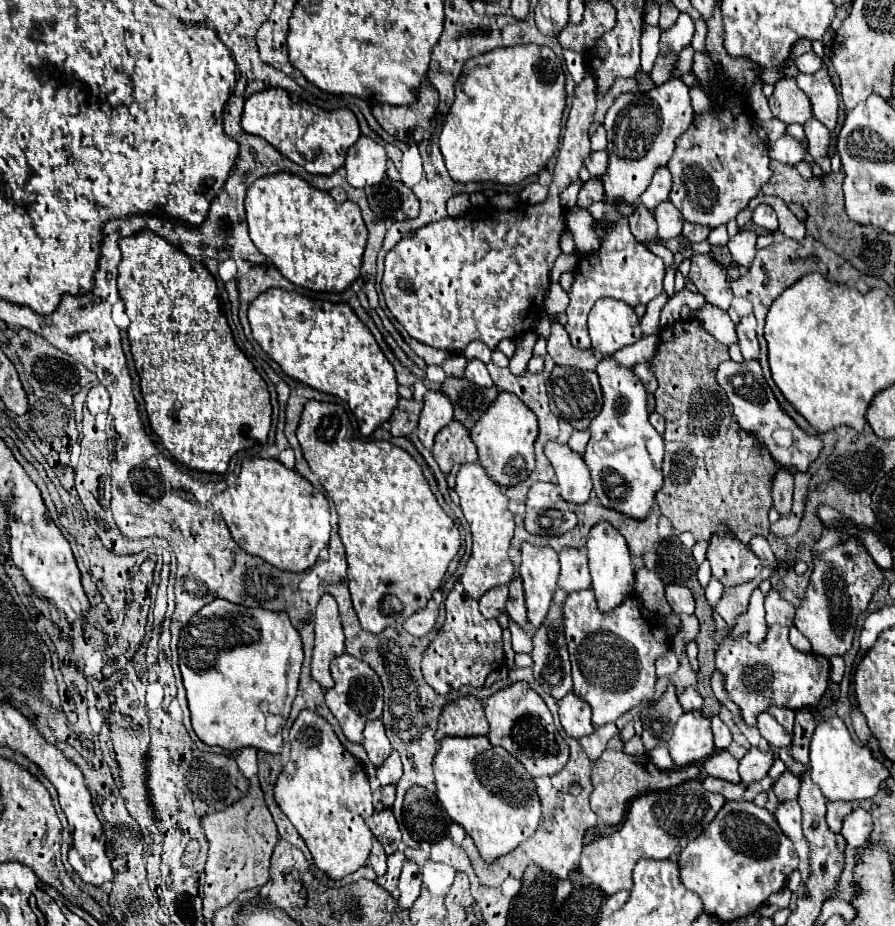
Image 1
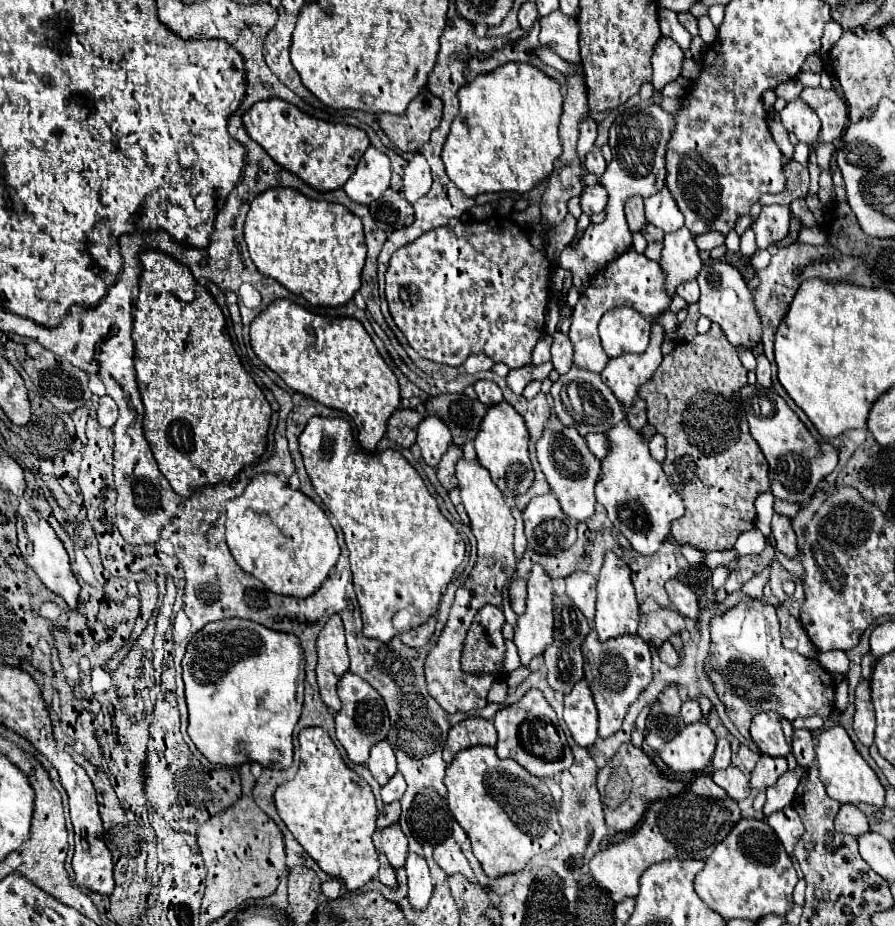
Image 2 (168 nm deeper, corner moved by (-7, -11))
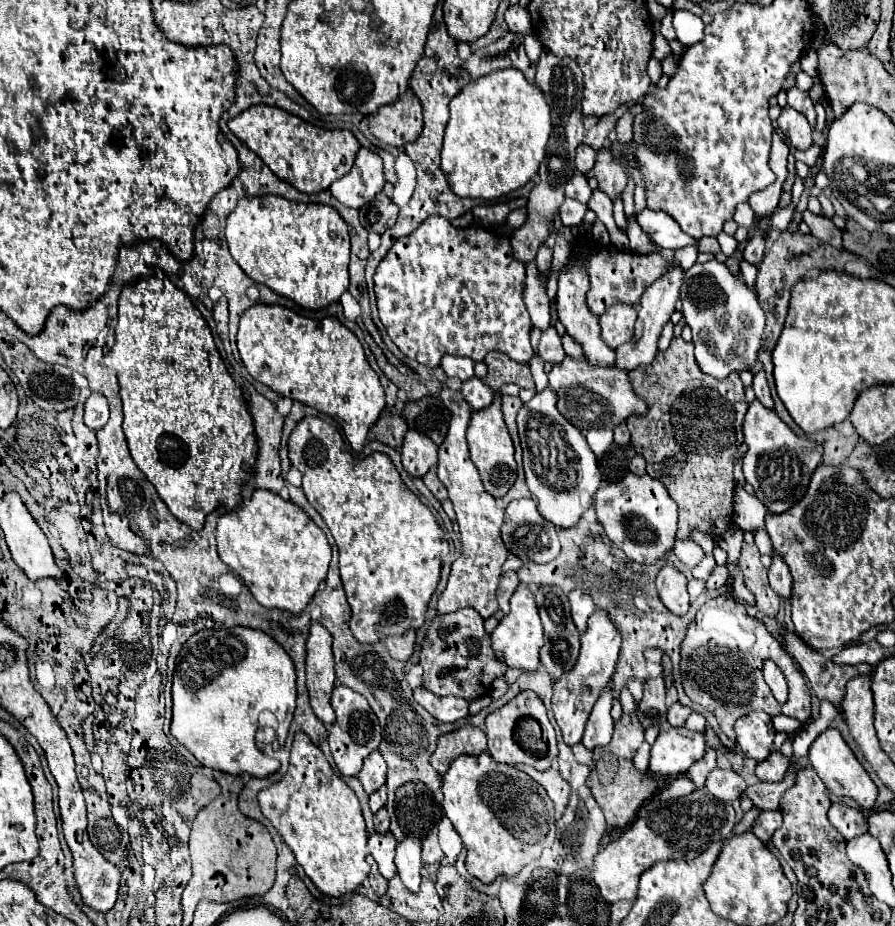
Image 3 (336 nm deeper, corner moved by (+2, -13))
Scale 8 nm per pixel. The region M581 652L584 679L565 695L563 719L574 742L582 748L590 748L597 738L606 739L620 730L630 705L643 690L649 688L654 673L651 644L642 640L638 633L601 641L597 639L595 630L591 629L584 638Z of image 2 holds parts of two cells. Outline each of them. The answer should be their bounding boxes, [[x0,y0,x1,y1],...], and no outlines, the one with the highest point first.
[[581,629,654,739],[563,679,599,748]]

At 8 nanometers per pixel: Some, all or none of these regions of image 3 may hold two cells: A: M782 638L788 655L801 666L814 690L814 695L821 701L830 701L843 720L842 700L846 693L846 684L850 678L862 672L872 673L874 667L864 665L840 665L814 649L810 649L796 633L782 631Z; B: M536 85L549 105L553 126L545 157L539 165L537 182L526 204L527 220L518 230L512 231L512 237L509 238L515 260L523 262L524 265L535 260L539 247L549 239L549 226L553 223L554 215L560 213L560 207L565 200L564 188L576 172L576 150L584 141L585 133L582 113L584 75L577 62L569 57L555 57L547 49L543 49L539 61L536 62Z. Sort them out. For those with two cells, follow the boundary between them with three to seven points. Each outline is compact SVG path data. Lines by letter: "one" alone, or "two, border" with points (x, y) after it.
A: one
B: one

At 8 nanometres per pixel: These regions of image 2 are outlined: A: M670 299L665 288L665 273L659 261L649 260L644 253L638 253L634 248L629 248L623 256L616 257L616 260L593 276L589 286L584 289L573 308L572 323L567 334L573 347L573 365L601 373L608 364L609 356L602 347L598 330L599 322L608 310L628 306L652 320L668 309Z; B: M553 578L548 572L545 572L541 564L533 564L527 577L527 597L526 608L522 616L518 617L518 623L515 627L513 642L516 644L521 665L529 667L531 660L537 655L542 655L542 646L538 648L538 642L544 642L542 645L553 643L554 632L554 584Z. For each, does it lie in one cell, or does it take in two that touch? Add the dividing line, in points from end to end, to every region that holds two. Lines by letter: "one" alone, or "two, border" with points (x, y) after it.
A: one
B: one

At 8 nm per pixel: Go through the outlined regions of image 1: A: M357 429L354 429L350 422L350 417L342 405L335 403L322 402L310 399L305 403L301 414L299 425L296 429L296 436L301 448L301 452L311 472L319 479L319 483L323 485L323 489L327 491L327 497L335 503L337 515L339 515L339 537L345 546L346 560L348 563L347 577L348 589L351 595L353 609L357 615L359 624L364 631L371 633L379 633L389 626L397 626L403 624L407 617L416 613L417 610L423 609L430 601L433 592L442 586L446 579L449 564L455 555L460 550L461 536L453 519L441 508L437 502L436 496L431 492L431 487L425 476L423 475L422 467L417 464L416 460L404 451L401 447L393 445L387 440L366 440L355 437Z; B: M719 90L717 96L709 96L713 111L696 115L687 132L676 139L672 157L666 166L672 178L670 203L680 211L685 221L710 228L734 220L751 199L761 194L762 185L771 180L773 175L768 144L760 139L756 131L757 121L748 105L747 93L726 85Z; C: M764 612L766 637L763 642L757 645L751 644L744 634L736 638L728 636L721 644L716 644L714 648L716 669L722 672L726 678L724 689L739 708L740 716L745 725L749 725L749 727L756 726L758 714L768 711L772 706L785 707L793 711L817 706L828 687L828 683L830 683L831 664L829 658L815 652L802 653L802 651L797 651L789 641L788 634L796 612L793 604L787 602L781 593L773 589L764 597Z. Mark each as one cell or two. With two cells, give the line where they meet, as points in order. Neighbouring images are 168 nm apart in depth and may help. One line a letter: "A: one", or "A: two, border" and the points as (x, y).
A: one
B: one
C: one

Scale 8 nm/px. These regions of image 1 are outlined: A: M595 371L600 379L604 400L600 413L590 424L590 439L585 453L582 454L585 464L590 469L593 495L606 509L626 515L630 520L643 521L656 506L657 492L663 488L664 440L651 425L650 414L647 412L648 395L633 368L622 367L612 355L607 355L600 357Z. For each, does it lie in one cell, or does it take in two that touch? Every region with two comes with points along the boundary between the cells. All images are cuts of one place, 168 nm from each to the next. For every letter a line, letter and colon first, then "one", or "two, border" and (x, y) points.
A: one

